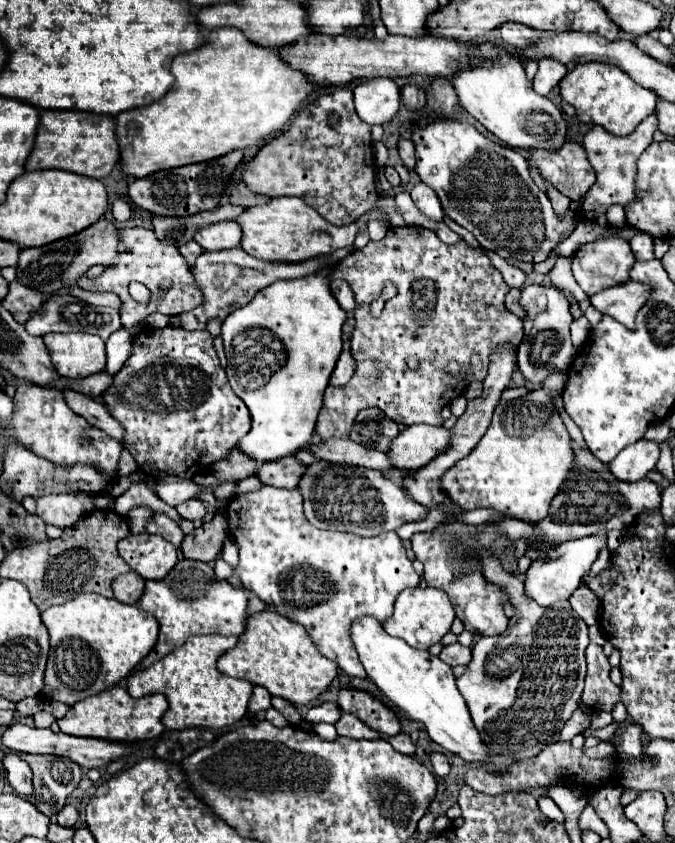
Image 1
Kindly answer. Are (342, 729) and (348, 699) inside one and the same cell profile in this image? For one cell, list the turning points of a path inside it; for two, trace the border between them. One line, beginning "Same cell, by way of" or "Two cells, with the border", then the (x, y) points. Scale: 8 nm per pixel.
Two cells, with the border (342, 713), (355, 714), (369, 728), (373, 728), (373, 730), (382, 734), (383, 738)

